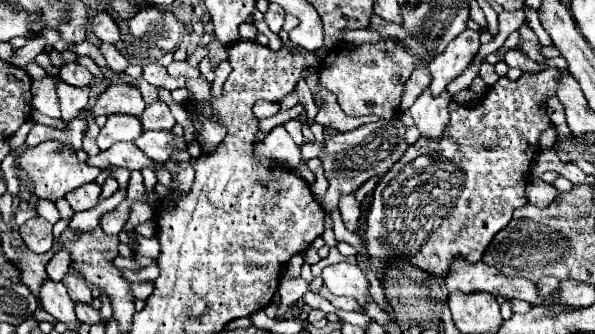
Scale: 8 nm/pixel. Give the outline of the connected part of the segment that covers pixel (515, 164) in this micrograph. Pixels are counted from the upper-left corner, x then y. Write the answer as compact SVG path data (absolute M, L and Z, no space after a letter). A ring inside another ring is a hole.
M549 67L537 75L523 73L517 81L501 77L473 107L451 101L451 125L447 127L445 137L441 141L419 139L393 165L393 169L383 175L373 191L365 229L367 253L377 267L381 283L389 269L389 261L395 259L411 261L411 265L435 277L445 277L455 257L461 257L467 263L481 261L491 239L511 221L513 211L527 203L525 185L529 179L529 167L539 151L539 135L551 127L543 109L547 105L547 97L557 93L557 75L559 71Z

